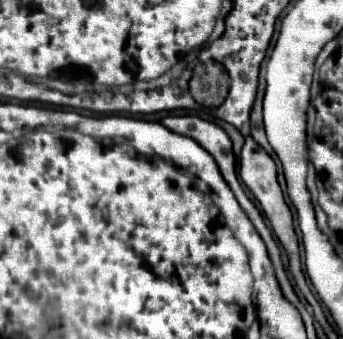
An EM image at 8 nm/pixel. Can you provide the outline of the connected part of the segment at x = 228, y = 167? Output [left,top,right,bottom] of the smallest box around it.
[162,116,272,238]

